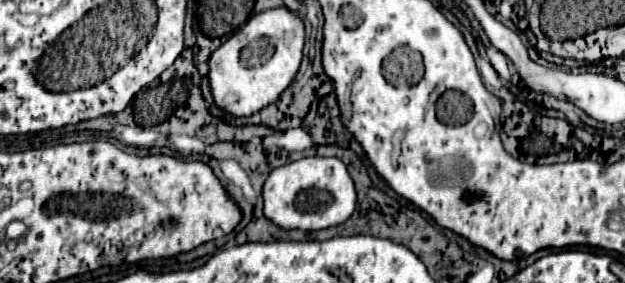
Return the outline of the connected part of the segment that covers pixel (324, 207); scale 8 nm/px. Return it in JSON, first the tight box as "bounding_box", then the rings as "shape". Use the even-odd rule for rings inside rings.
{"bounding_box":[264,156,356,230],"shape":[[[310,156],[274,168],[264,182],[264,216],[280,228],[322,230],[342,224],[356,208],[356,188],[340,158]]]}

